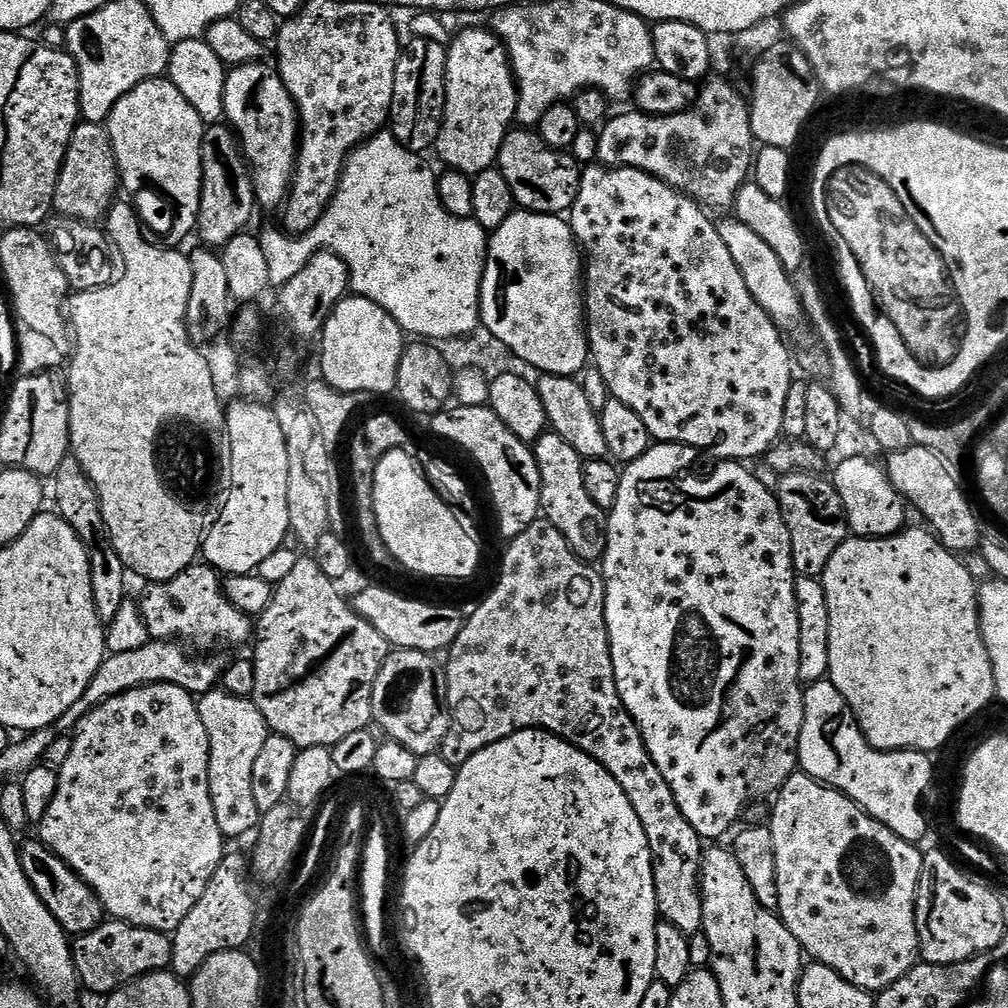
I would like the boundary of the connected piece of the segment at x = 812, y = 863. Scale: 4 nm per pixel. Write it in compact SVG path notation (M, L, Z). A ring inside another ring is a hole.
M793 774L780 787L775 800L770 827L778 866L778 915L781 922L815 963L830 966L842 974L846 982L862 990L873 994L883 992L907 974L920 956L916 887L920 885L924 865L921 849L898 838L898 834L863 812L851 798L812 776Z

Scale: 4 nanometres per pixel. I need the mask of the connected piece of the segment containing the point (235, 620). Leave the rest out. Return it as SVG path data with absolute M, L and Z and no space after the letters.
M197 562L178 578L161 584L149 583L144 597L139 597L140 613L153 640L180 641L198 648L218 644L244 644L253 639L254 620L230 602L224 593L221 573L204 562Z

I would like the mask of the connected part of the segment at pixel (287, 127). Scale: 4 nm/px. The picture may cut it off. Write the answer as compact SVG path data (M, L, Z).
M264 62L237 64L228 72L224 114L251 167L257 205L261 209L279 209L287 201L296 171L300 121L296 104L290 98L279 71L266 65Z

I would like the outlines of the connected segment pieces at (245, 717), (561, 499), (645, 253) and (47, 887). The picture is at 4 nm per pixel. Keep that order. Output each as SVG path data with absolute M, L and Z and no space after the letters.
M213 690L199 697L198 707L202 726L206 726L206 734L210 738L210 794L214 802L214 818L218 818L218 830L225 838L244 836L255 833L260 826L261 813L254 803L254 789L250 787L250 777L254 771L254 761L262 750L270 729L266 718L262 718L262 710L249 697L235 696L223 690Z
M551 430L534 441L534 451L538 470L540 471L540 506L543 519L549 520L558 530L562 530L562 538L585 562L600 562L604 559L604 551L608 548L608 522L605 509L594 506L590 502L590 494L586 494L584 481L584 460L558 433Z
M588 166L583 169L578 198L570 210L570 223L586 257L586 331L590 360L593 365L596 363L595 371L604 380L609 397L630 406L630 410L646 422L646 430L653 441L685 444L701 450L712 448L713 457L721 460L752 462L748 460L755 456L763 457L781 439L786 398L794 381L794 356L788 353L785 337L776 323L768 317L766 310L762 310L762 306L758 306L758 302L754 302L750 290L746 290L746 282L738 266L734 266L734 258L730 258L726 242L722 242L719 227L714 220L712 224L707 215L711 216L696 201L649 172L623 166Z
M33 840L30 844L21 845L20 865L26 871L35 893L68 935L90 933L105 921L106 913L96 892L64 860L54 855L39 841Z

